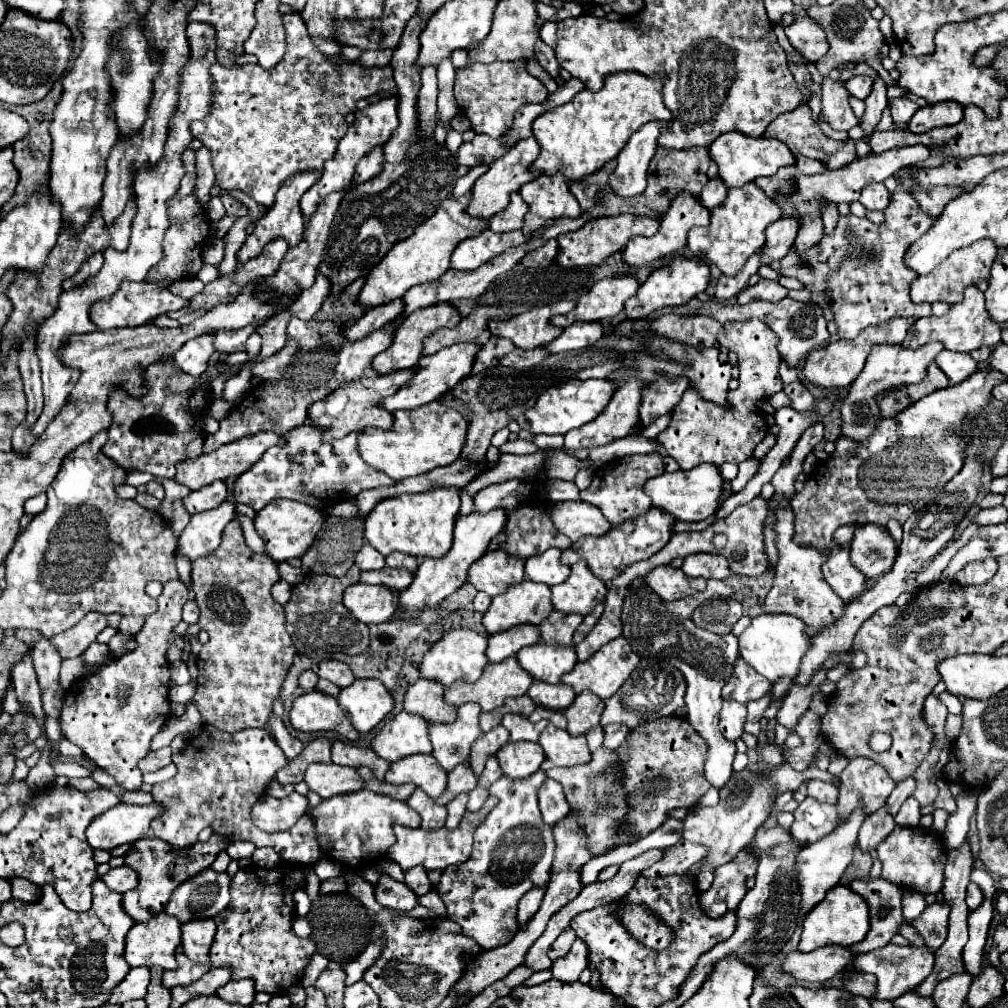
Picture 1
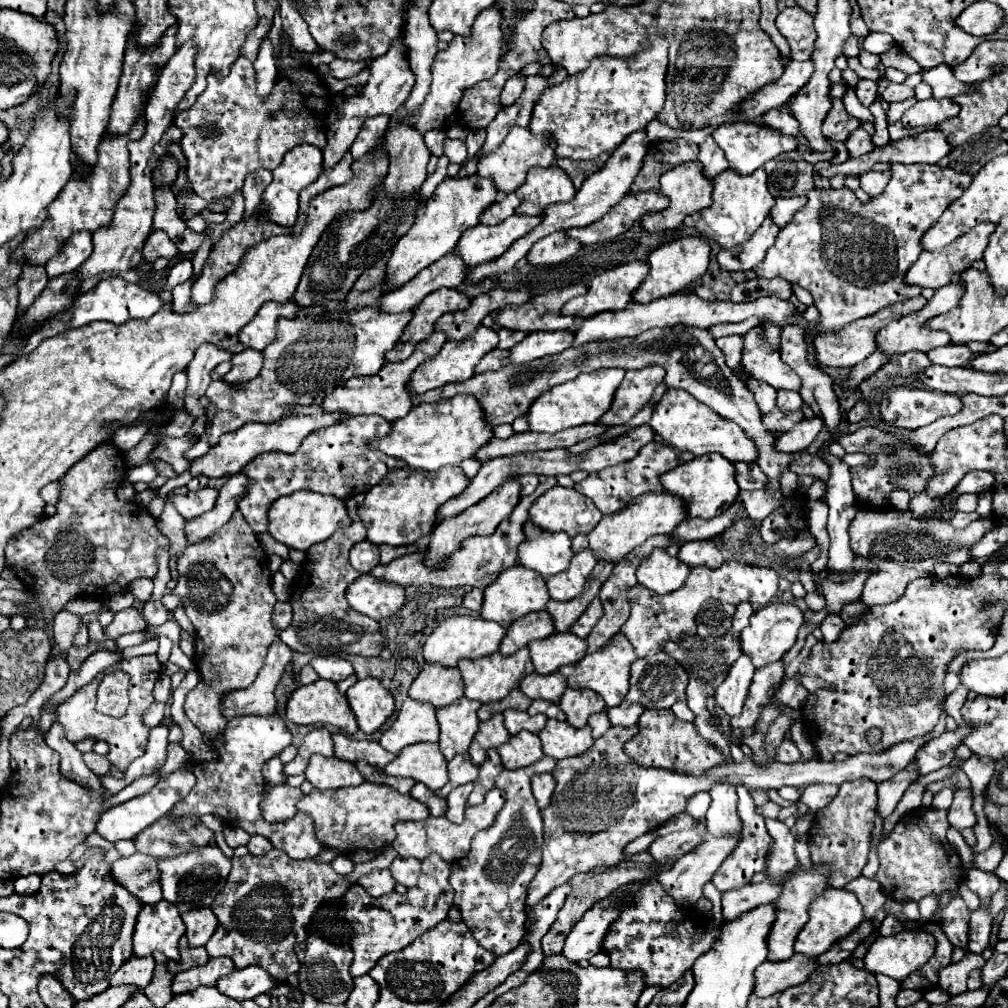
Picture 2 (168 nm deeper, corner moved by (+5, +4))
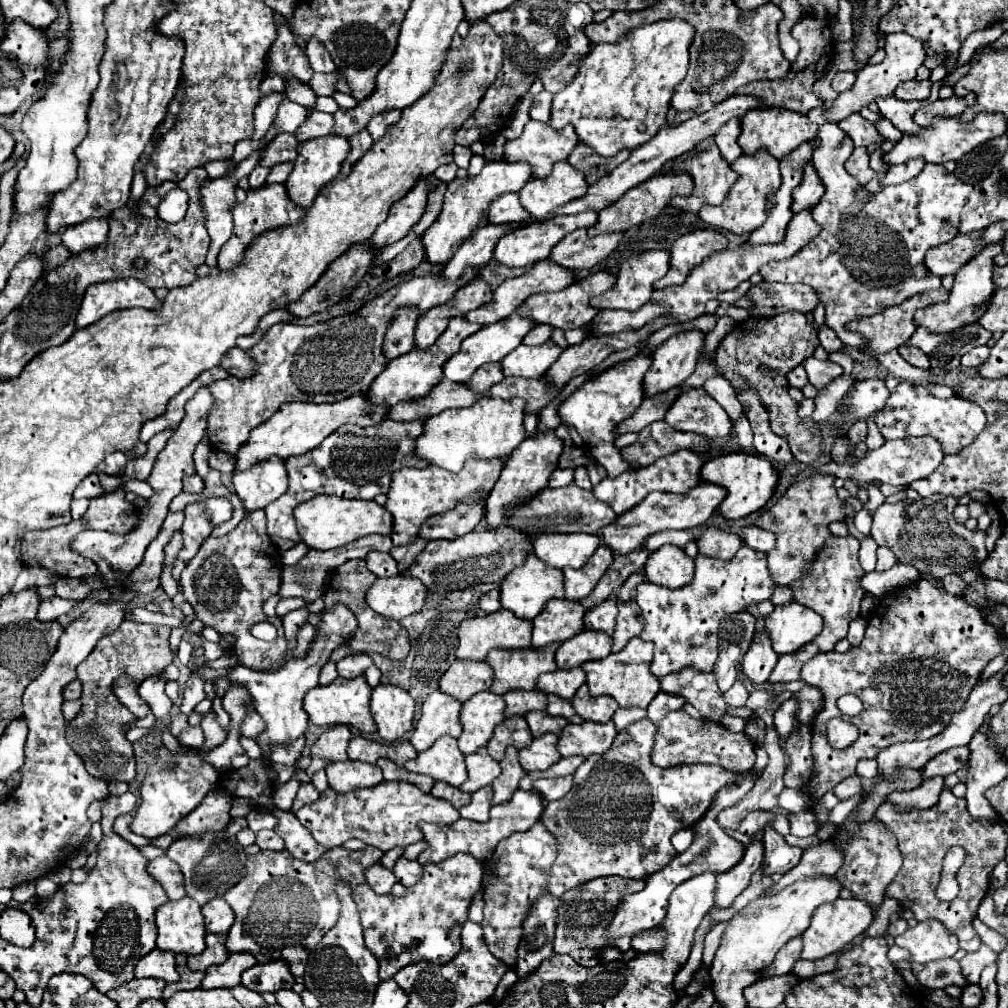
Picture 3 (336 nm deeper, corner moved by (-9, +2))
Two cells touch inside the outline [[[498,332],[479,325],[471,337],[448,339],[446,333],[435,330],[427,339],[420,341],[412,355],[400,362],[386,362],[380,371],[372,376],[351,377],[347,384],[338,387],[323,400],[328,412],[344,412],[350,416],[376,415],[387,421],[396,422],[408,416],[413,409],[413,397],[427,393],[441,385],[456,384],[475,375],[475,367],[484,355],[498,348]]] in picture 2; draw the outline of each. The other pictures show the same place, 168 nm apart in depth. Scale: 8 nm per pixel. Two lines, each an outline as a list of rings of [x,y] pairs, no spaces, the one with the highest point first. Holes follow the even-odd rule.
[[[479,325],[479,329],[471,337],[465,339],[451,339],[446,341],[438,354],[430,357],[430,360],[422,362],[414,370],[409,382],[409,393],[412,398],[421,393],[427,393],[431,389],[440,388],[441,385],[456,384],[466,381],[475,375],[475,367],[484,355],[498,348],[498,332],[494,329]]]
[[[435,330],[427,339],[420,341],[415,347],[412,355],[400,362],[386,362],[380,371],[372,376],[351,377],[347,384],[338,387],[334,392],[327,395],[323,400],[323,408],[328,412],[344,412],[350,416],[376,415],[383,417],[387,421],[396,422],[402,417],[408,416],[408,412],[413,409],[413,398],[409,393],[409,382],[414,370],[419,365],[430,360],[430,357],[438,354],[446,341],[449,341],[446,333]]]

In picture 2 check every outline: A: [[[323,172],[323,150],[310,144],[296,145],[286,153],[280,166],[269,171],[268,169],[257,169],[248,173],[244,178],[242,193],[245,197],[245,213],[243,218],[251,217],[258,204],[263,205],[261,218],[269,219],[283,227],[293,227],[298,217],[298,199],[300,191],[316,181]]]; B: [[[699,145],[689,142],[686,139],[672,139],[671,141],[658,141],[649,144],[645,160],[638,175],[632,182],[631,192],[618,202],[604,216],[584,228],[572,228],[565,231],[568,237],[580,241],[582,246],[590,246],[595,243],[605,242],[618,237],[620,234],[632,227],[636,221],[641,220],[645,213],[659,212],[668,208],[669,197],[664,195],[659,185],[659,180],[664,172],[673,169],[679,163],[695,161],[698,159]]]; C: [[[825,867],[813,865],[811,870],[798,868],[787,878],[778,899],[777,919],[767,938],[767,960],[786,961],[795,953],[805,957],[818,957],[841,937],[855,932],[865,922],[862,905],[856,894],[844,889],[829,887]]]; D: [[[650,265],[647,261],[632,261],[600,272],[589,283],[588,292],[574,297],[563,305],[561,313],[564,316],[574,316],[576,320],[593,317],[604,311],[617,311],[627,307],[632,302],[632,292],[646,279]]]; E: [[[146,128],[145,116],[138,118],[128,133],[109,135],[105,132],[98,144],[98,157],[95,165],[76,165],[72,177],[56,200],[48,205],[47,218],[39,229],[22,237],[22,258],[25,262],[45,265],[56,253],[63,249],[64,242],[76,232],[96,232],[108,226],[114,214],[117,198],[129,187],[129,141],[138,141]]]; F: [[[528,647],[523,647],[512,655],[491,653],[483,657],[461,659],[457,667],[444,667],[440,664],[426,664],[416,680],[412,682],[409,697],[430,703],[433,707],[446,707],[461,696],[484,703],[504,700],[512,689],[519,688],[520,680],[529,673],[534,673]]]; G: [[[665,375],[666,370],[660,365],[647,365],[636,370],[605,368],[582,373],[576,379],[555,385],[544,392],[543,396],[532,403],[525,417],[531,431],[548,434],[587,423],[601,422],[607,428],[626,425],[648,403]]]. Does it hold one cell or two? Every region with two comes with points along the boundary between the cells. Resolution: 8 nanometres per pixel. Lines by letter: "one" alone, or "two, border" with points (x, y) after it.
A: two, border (273, 171), (271, 181), (261, 194), (261, 203)
B: two, border (660, 188), (645, 190), (631, 192)
C: two, border (828, 887), (809, 903), (807, 921), (796, 934), (793, 942), (792, 948), (795, 952)
D: one
E: one
F: two, border (457, 667), (463, 681), (464, 695)
G: two, border (627, 370), (613, 394), (609, 409), (599, 421)

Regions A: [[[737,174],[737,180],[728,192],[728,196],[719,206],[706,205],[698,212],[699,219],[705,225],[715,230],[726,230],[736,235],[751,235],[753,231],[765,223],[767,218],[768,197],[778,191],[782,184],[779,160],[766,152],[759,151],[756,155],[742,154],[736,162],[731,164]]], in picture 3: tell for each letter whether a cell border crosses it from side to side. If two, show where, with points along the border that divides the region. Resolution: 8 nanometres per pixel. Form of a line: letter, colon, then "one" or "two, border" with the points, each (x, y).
A: one

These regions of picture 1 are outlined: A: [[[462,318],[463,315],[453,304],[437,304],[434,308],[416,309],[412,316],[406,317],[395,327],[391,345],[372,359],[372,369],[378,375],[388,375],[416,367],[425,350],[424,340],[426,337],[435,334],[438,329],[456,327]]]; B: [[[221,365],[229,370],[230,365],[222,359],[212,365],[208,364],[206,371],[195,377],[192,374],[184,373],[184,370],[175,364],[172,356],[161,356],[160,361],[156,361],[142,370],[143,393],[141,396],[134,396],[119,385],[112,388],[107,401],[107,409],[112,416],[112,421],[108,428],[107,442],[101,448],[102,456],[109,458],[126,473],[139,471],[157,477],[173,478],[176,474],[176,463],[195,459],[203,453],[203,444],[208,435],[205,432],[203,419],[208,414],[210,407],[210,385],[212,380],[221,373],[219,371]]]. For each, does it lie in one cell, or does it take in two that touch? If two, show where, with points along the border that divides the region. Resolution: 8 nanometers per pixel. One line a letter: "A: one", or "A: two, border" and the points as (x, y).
A: one
B: one

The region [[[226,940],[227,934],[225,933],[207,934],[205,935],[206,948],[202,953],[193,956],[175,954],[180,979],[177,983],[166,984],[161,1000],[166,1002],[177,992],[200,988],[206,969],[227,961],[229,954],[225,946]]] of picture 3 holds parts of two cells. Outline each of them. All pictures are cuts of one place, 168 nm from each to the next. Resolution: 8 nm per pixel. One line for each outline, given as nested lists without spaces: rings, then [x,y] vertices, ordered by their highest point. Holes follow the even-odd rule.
[[[225,933],[205,935],[204,951],[198,955],[187,956],[187,967],[190,971],[205,972],[208,967],[225,963],[229,957],[225,946],[226,940]]]
[[[175,954],[175,963],[180,979],[177,983],[166,984],[161,997],[161,1000],[163,1000],[163,1002],[171,999],[171,997],[174,996],[177,992],[191,991],[191,989],[200,988],[201,981],[203,981],[205,976],[205,972],[190,971],[190,968],[187,967],[186,955]]]

